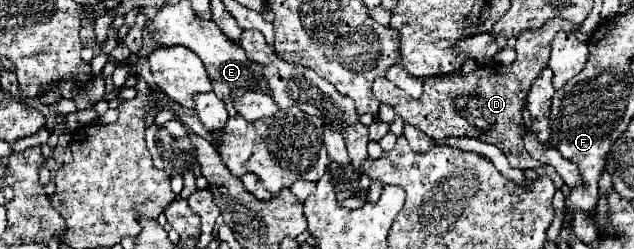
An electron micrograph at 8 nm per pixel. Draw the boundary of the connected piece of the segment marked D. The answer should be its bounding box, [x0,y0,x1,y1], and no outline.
[373,18,567,189]

